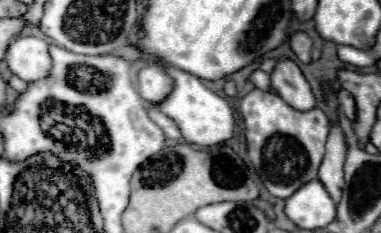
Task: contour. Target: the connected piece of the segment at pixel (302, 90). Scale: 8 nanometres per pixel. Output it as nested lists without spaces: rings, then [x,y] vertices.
[[[279,59],[275,71],[271,73],[271,85],[273,91],[297,111],[311,111],[317,107],[317,99],[307,79],[291,59]]]

